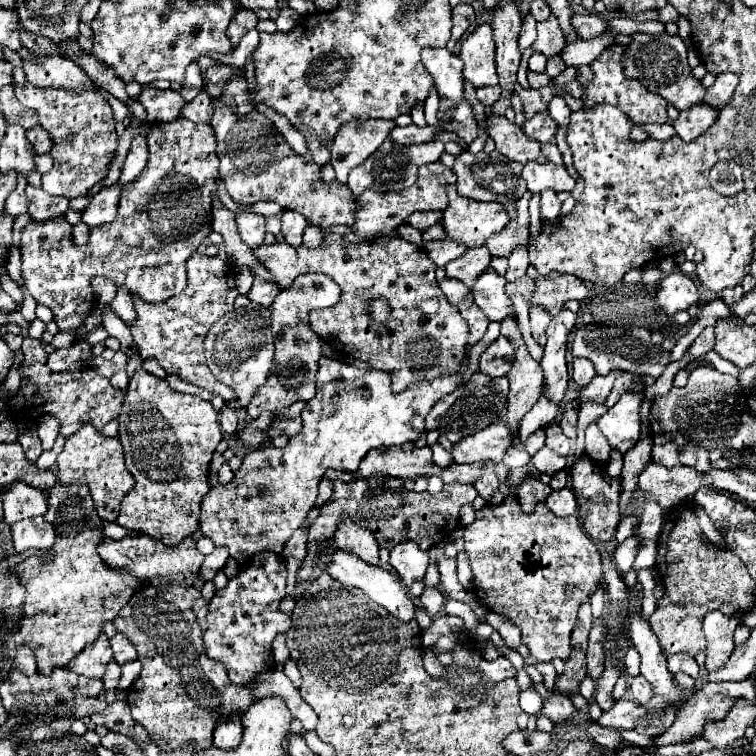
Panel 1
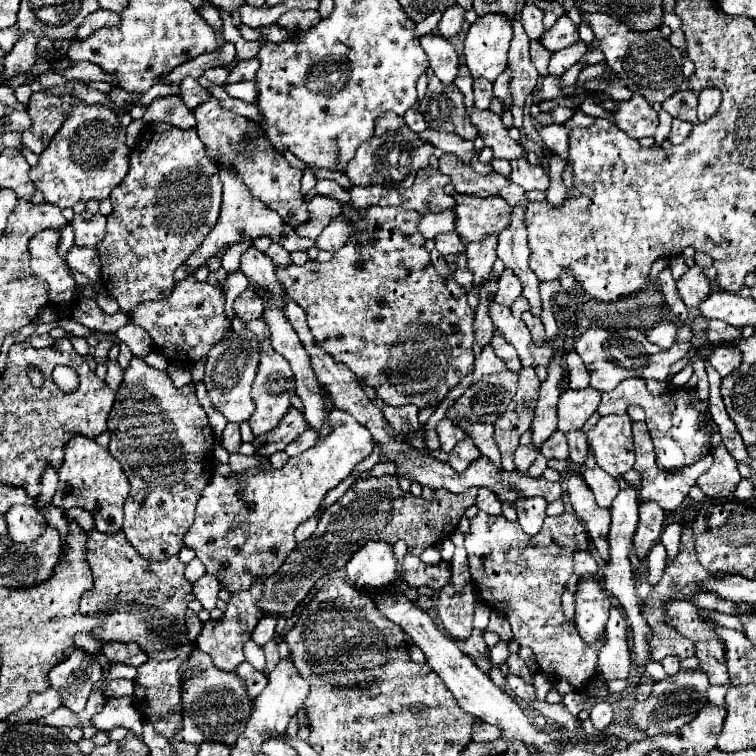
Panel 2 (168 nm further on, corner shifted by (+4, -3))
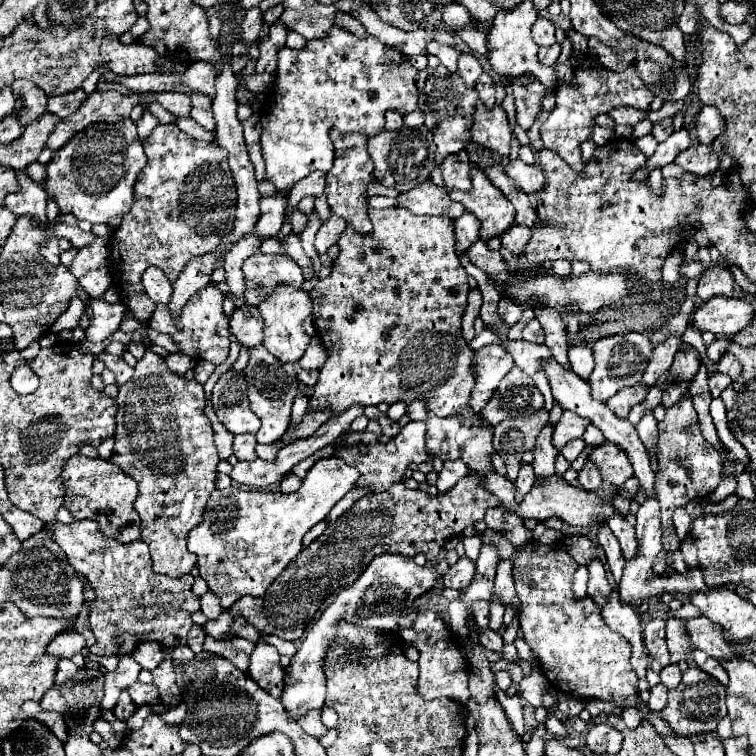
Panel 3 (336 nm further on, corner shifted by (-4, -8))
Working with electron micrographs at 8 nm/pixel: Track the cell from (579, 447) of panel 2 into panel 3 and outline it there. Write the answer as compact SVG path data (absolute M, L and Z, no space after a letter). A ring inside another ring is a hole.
M589 460L585 462L585 466L583 466L583 470L579 472L579 486L583 488L583 490L589 490L589 492L593 492L593 490L599 490L601 488L601 484L603 484L603 480L601 480L601 476L599 476L599 470L595 468L595 464L591 464Z

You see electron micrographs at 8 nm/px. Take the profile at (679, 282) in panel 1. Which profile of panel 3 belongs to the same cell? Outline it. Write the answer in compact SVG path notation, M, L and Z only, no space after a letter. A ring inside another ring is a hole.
M711 266L699 286L697 286L697 296L701 300L709 300L713 296L727 296L731 298L733 296L733 286L735 286L735 280L733 280L733 274L729 268L725 266Z

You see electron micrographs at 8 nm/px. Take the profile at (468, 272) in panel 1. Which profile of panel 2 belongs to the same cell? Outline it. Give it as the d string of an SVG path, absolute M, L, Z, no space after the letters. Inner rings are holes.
M497 237L485 239L481 243L469 243L467 245L467 269L473 273L473 287L467 293L469 305L471 309L477 309L479 305L479 289L483 287L485 279L489 279L491 275L491 267L497 259L495 255L495 247L497 247Z

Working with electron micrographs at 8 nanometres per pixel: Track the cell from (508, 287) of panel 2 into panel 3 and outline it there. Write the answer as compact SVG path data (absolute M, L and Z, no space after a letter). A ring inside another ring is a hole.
M511 300L499 302L499 316L509 328L521 318L521 312L523 312L523 308L515 308L515 304L511 304Z

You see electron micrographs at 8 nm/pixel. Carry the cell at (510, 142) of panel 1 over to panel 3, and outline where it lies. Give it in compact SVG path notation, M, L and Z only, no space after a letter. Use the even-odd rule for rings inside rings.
M481 100L475 102L471 140L483 144L485 148L507 156L511 150L511 128L507 124L505 110L501 106L485 108Z

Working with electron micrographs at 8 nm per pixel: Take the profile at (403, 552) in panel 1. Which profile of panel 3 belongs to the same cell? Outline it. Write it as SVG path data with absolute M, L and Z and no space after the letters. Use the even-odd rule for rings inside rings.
M467 556L459 558L459 562L455 566L449 568L447 576L443 576L443 584L447 588L455 588L455 590L463 590L473 582L475 576L475 562L471 562Z

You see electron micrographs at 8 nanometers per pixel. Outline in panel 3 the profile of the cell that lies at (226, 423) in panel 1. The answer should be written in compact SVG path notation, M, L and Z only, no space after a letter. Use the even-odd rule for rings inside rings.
M243 434L243 436L235 436L235 442L233 442L233 450L235 450L235 456L239 460L255 460L257 454L255 454L255 436L253 434Z

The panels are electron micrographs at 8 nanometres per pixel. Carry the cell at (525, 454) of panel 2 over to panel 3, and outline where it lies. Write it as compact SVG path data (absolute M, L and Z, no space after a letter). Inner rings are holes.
M525 464L515 480L515 502L521 502L523 496L533 488L533 484L535 484L535 474L531 472L531 464Z

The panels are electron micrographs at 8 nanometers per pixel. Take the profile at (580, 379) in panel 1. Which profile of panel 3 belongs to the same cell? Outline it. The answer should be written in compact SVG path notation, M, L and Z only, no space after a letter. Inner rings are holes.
M573 346L569 350L569 360L571 360L573 372L581 380L587 380L593 370L593 350L589 346Z

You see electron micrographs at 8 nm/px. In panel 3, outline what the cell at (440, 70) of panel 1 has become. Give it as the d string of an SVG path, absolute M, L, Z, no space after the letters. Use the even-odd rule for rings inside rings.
M429 42L427 44L427 52L437 56L439 62L443 66L449 68L449 72L455 72L457 70L457 58L459 58L459 52L453 48L453 46L447 46L447 44L441 44L441 42Z

